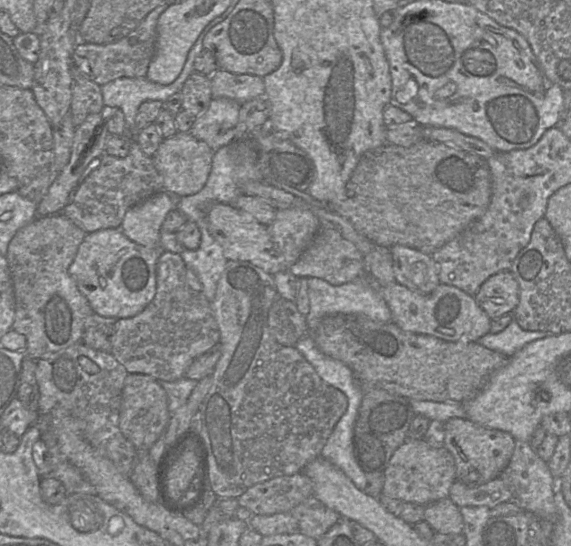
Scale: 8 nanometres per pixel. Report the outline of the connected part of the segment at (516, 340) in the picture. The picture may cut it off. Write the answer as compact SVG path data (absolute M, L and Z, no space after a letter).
M513 319L503 331L496 334L488 333L476 342L506 357L511 357L526 344L552 335L554 334L549 332L524 330Z

